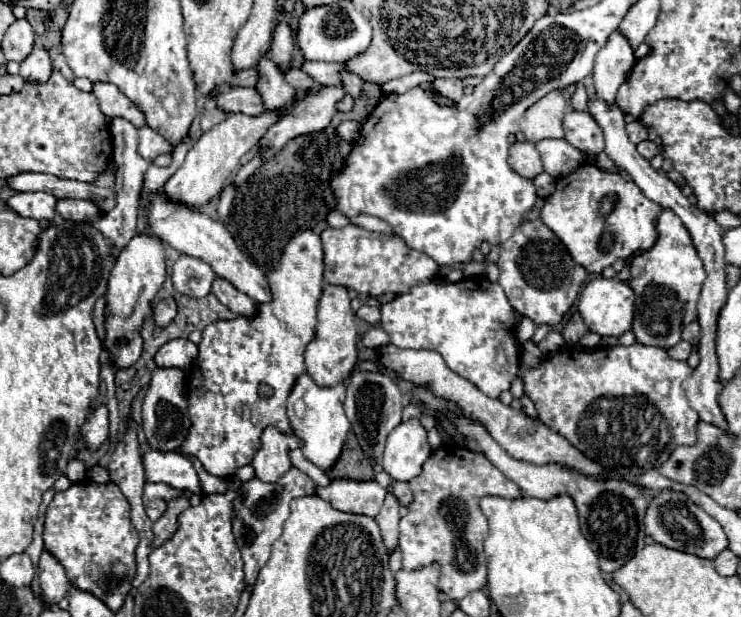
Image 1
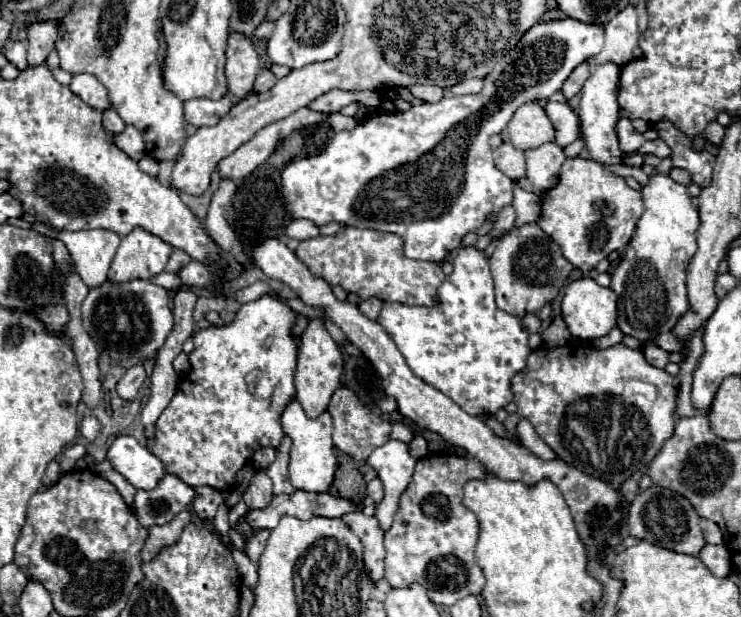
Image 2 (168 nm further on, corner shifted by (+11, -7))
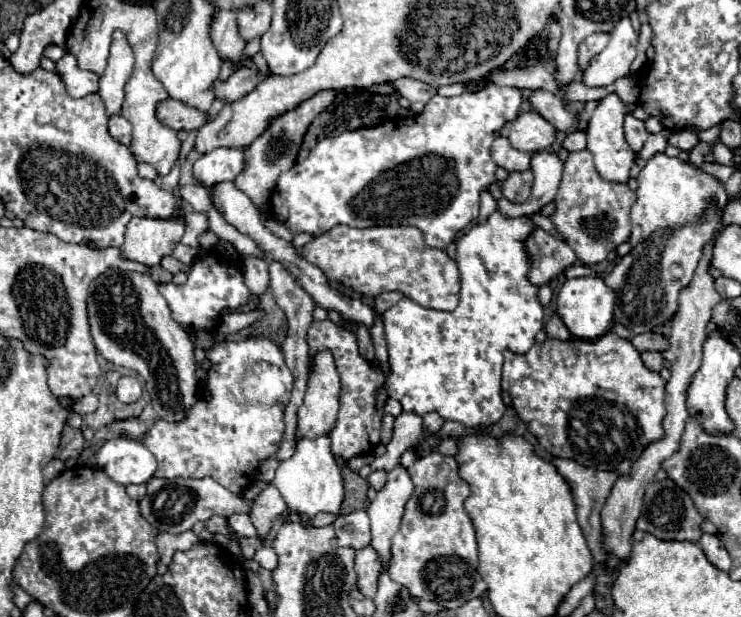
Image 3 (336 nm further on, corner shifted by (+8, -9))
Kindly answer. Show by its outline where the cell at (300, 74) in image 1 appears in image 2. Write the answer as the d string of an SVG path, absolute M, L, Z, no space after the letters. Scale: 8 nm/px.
M264 68L264 70L260 70L260 74L256 76L252 92L266 92L266 90L270 90L274 84L276 84L274 74L272 74L268 68Z

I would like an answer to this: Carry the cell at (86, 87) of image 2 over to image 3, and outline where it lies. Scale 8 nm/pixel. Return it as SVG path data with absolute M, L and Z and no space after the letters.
M69 54L63 56L57 62L57 68L59 68L59 74L65 82L65 88L67 88L69 96L83 98L83 96L99 92L99 78L93 72L81 70L73 56L69 56Z

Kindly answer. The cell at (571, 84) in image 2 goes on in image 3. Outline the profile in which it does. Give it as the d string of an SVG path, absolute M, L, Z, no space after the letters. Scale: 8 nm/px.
M591 34L589 38L585 38L581 44L579 44L579 58L577 58L577 64L579 64L579 72L575 76L573 82L581 82L583 80L583 74L585 74L585 68L589 66L591 58L595 54L599 54L605 46L607 46L607 40L609 40L609 34Z

